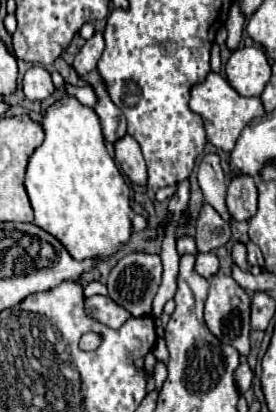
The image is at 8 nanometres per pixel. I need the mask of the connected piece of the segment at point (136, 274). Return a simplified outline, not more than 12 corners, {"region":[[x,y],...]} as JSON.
{"region":[[132,252],[108,276],[108,296],[150,316],[162,278],[158,254]]}

